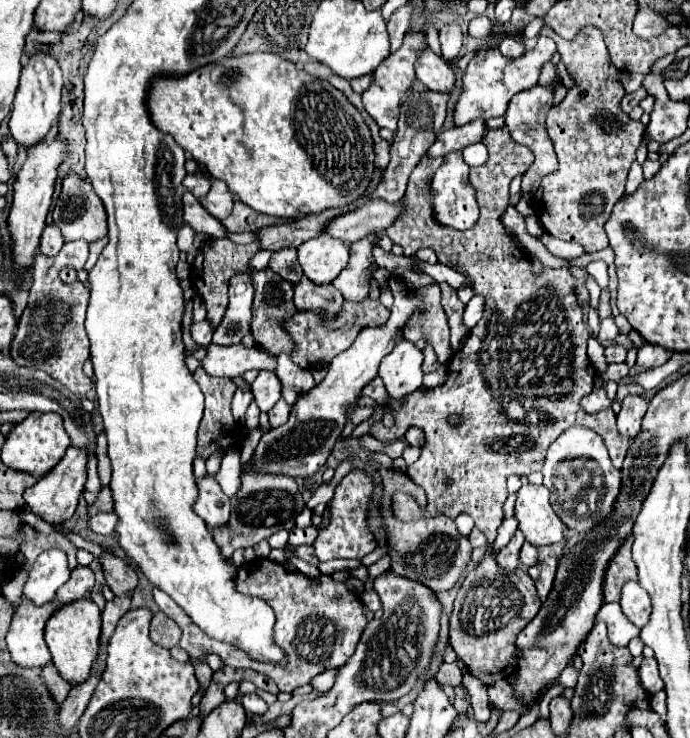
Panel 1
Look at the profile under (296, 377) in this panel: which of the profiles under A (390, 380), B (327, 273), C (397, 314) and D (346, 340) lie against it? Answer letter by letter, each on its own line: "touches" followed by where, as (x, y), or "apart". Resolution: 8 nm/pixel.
A: apart
B: apart
C: touches (301, 393)
D: touches (297, 364)

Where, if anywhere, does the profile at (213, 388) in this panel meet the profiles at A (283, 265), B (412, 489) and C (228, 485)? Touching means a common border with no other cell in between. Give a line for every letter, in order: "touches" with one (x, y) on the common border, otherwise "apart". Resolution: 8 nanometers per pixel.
A: apart
B: apart
C: touches (231, 447)

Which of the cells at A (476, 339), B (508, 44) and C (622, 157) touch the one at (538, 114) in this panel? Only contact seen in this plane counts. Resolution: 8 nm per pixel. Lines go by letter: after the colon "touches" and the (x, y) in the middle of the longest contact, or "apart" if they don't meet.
A: touches (523, 144)
B: apart
C: touches (554, 151)

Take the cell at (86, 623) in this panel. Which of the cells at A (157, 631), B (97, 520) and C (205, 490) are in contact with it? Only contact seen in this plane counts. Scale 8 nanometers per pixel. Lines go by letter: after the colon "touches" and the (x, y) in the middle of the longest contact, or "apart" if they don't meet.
A: apart
B: apart
C: apart

